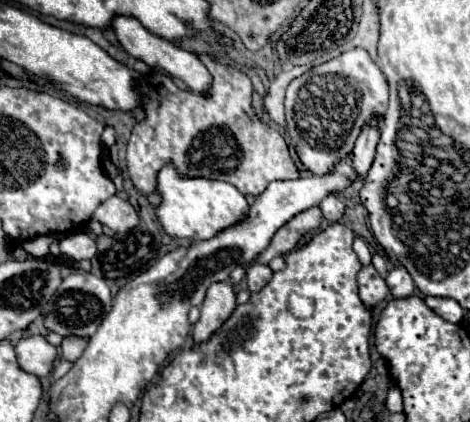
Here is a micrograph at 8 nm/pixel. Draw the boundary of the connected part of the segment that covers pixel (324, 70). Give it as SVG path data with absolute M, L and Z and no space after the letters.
M361 47L349 49L293 79L285 97L287 133L293 139L303 165L315 175L331 173L333 167L353 151L355 139L365 125L377 119L379 127L383 127L387 99L387 77Z

